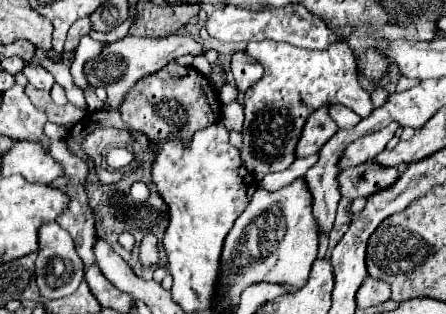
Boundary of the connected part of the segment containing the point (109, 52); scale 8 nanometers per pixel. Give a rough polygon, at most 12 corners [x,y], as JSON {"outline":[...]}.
{"outline":[[190,36],[112,42],[88,60],[88,82],[118,110],[138,80],[182,54],[202,54]]}

